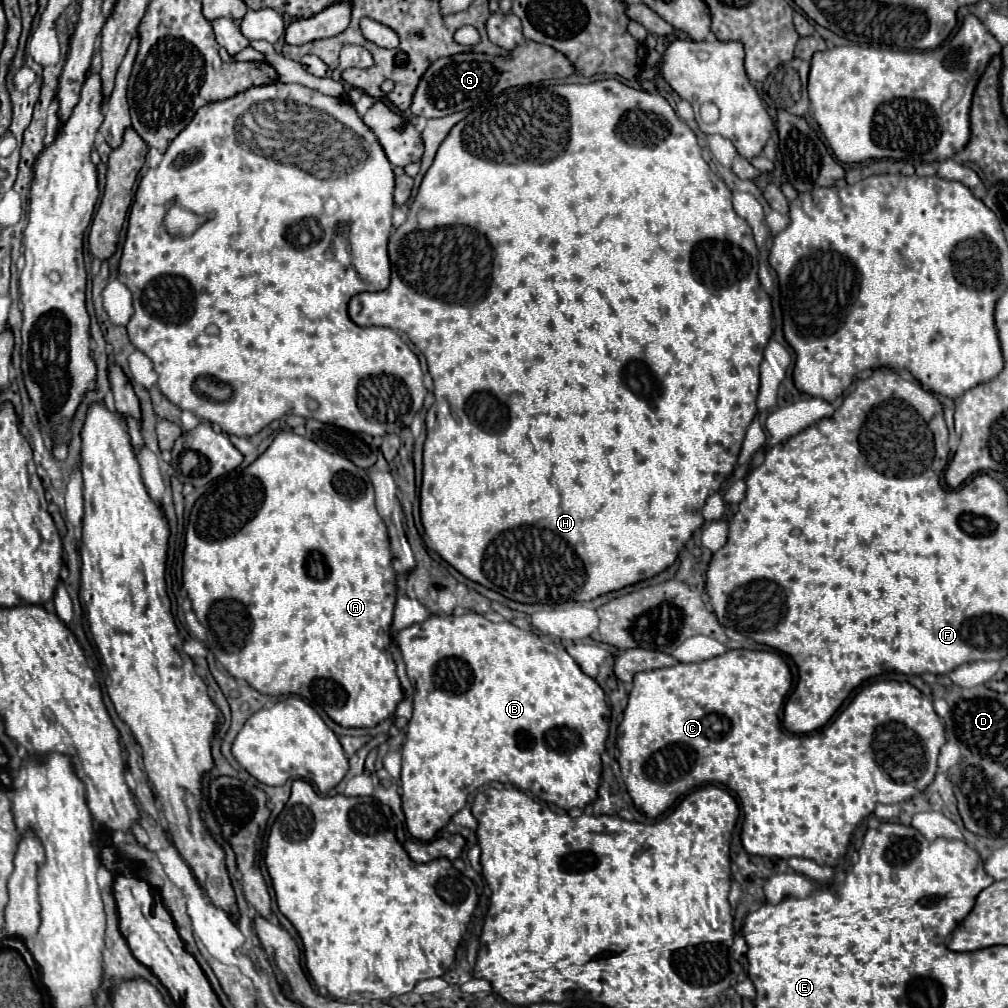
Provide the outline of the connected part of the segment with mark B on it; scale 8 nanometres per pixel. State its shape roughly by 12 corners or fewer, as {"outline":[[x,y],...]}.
{"outline":[[482,614],[398,632],[408,832],[490,782],[598,798],[610,706]]}

